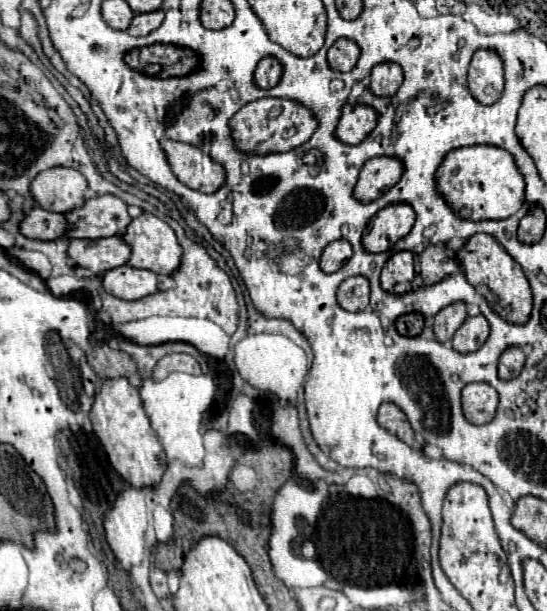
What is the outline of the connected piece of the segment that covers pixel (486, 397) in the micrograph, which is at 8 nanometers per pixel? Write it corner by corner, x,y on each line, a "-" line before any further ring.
471,382
461,392
463,414
471,424
487,424
497,410
497,390
485,382

